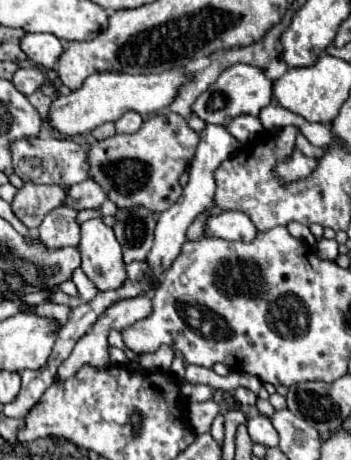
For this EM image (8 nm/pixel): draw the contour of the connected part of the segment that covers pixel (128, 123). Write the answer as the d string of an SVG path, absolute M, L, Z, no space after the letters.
M126 112L120 120L116 120L116 132L118 134L128 134L128 132L138 132L142 126L142 116L138 112Z

